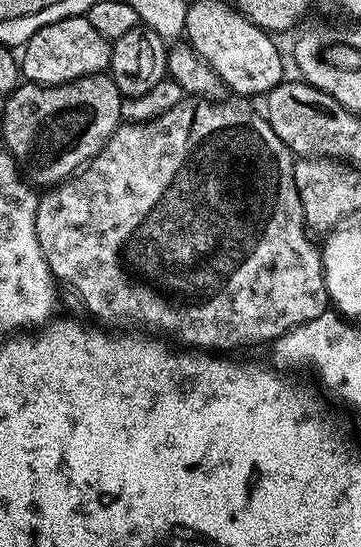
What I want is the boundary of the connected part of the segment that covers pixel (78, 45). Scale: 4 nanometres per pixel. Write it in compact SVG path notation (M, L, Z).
M86 16L68 17L45 25L25 42L19 53L22 78L34 85L74 84L87 75L98 75L109 68L111 45L95 33Z

